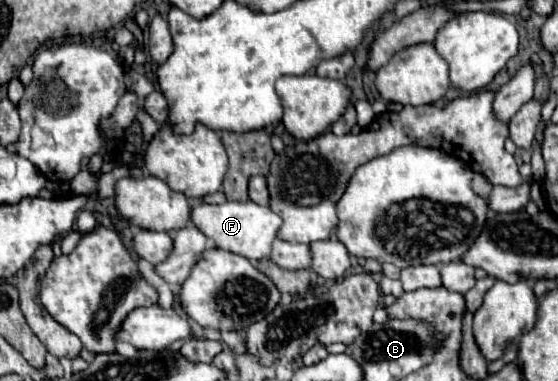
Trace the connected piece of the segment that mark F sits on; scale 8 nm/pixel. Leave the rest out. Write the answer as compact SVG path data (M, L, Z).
M226 201L222 205L210 205L210 203L196 203L190 213L190 221L222 251L230 251L236 255L242 255L246 259L266 259L272 241L276 239L276 233L280 229L280 217L270 211L270 207L256 205L254 201L246 203L232 203Z

